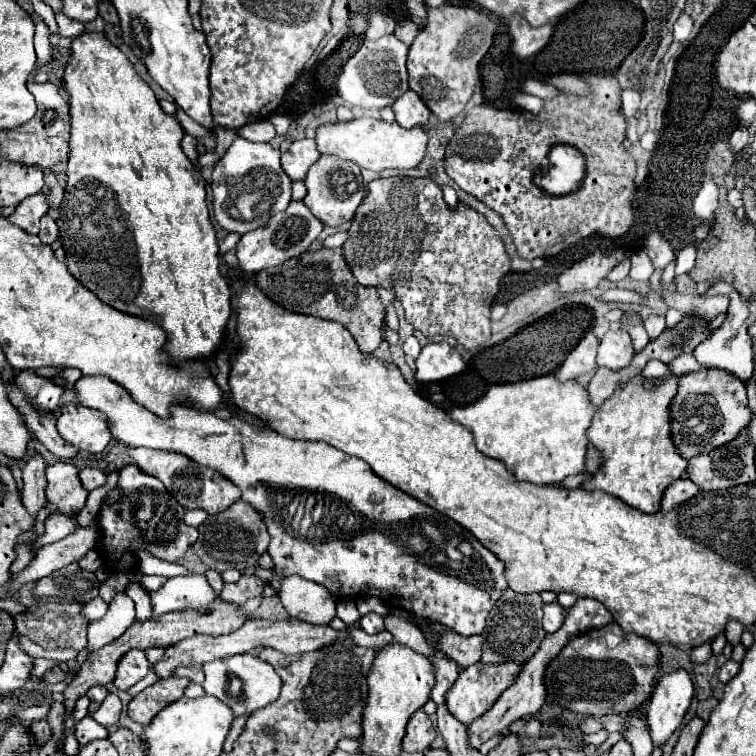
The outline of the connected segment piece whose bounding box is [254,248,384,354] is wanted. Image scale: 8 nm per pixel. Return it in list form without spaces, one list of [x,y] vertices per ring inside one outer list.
[[[320,248],[316,252],[306,252],[298,258],[284,262],[278,268],[258,272],[254,276],[254,282],[286,310],[340,322],[350,330],[350,334],[354,336],[356,344],[364,354],[372,354],[382,342],[384,306],[378,298],[378,290],[360,286],[356,282],[356,278],[350,274],[348,264],[344,262],[342,248],[336,250]]]

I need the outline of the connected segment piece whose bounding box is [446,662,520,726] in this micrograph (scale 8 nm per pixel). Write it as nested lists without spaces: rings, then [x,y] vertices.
[[[478,662],[478,664],[472,664],[472,666],[464,668],[460,672],[458,680],[454,682],[454,686],[446,694],[446,708],[448,708],[448,712],[456,720],[460,720],[464,726],[468,726],[476,718],[480,718],[488,708],[492,708],[492,704],[502,694],[502,690],[506,690],[516,680],[518,672],[520,672],[520,666],[514,664],[514,662],[500,664],[500,666],[486,666],[486,664]]]

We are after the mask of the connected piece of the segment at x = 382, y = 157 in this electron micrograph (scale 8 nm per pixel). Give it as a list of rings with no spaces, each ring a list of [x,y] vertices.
[[[354,118],[348,122],[330,122],[316,128],[316,142],[322,154],[334,154],[342,160],[356,162],[360,168],[382,172],[386,168],[414,168],[426,152],[428,134],[422,128],[402,128],[396,122],[374,118]]]

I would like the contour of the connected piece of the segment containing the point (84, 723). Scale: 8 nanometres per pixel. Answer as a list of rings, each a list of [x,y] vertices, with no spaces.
[[[84,716],[78,724],[76,724],[76,740],[80,744],[88,744],[92,740],[100,740],[100,738],[108,738],[108,730],[104,726],[100,726],[92,716]]]

